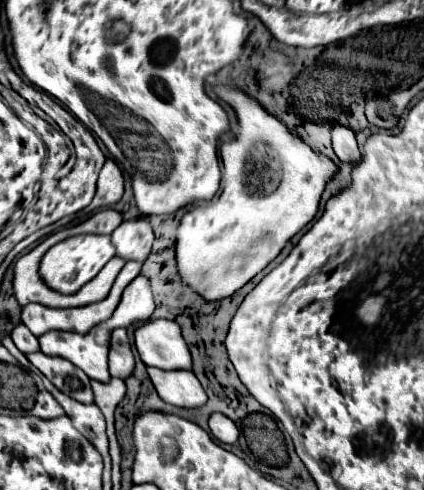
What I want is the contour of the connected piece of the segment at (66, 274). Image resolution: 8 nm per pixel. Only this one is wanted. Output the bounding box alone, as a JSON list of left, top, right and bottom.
[38,235,116,295]

